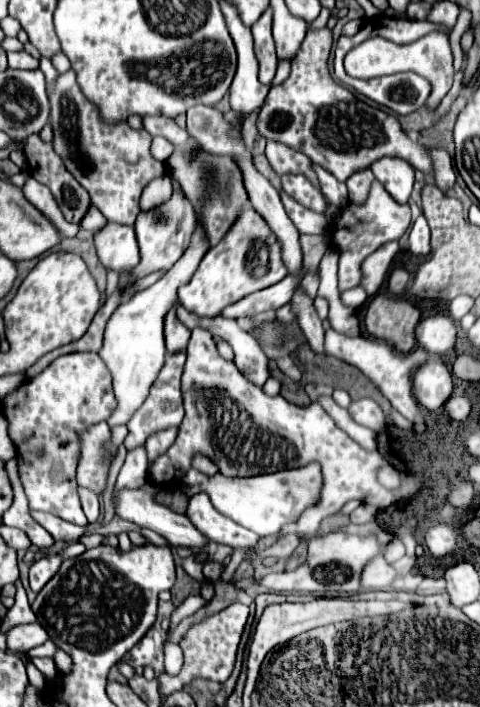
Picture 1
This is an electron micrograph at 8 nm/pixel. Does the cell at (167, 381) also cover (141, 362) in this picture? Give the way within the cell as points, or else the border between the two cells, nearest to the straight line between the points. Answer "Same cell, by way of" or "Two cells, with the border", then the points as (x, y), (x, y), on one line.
Two cells, with the border (127, 424), (132, 415), (146, 401), (150, 387), (158, 378), (167, 356)

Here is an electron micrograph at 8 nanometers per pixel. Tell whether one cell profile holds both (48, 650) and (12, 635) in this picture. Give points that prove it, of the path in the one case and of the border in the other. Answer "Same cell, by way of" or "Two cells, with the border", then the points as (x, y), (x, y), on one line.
Two cells, with the border (24, 656), (30, 649), (33, 649), (38, 645), (42, 645), (42, 643), (45, 643), (49, 640)

